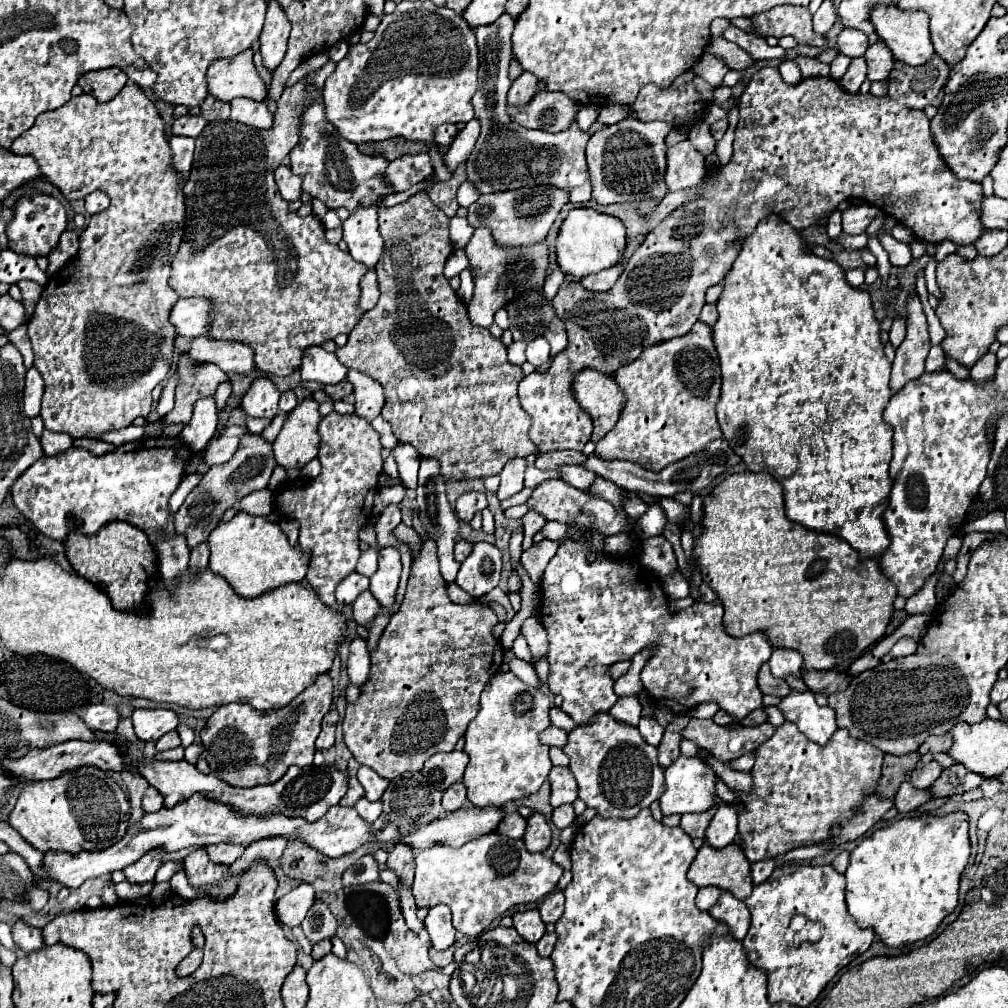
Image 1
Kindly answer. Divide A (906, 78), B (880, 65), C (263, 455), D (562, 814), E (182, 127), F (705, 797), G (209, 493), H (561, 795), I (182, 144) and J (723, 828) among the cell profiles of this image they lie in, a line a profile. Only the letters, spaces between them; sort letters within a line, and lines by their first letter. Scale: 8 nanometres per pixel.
A
B
C G
D
E
F
H
I
J

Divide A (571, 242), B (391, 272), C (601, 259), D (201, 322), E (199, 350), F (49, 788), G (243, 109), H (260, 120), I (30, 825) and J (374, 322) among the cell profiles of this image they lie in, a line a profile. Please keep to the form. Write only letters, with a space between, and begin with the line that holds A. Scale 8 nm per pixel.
A C
B J
D
E
F I
G H

